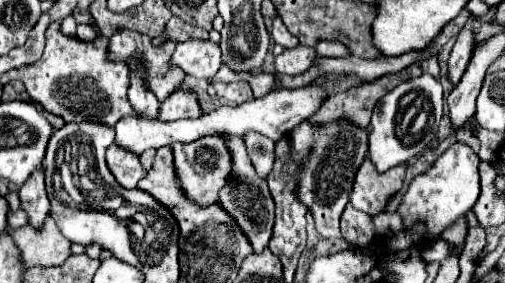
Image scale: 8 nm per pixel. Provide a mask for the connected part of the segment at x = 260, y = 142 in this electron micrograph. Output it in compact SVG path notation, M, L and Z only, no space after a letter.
M248 133L244 135L248 155L256 167L256 173L266 181L272 167L274 167L274 141L258 135L258 133Z

